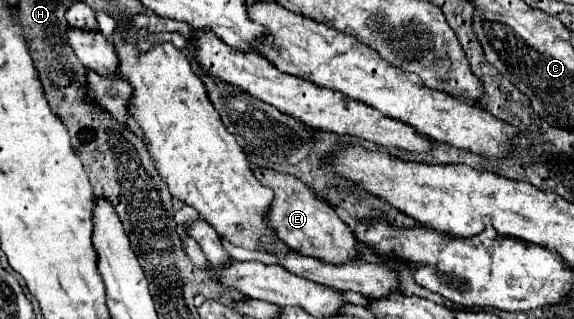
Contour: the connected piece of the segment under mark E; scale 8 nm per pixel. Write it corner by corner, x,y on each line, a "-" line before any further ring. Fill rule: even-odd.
258,168
254,170
254,174
262,182
262,186
274,190
274,200
268,208
266,218
276,232
276,238
304,256
312,256
330,264
344,264
358,256
358,240
354,238
354,232
302,180
270,168

